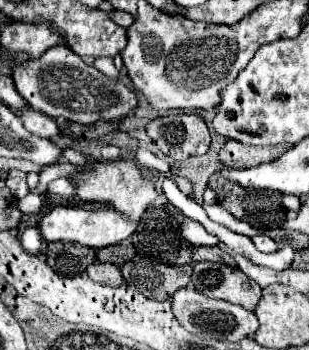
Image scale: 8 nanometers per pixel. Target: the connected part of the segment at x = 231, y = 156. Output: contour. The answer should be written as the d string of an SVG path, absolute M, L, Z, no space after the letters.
M227 141L219 151L219 161L231 169L247 169L283 155L291 145L279 147L245 147L237 141Z

